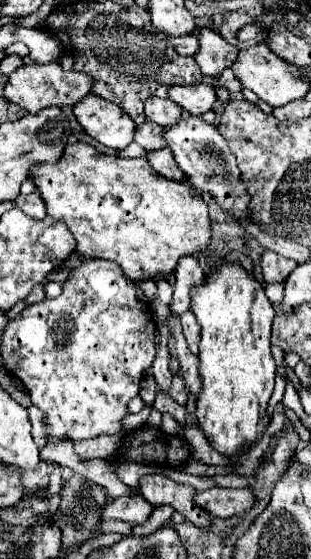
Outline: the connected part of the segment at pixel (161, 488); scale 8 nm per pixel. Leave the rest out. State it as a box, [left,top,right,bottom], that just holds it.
[138,475,210,527]

